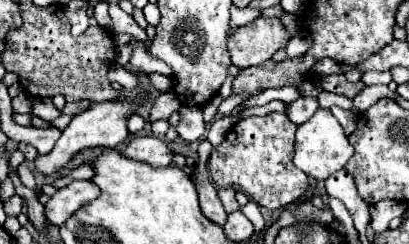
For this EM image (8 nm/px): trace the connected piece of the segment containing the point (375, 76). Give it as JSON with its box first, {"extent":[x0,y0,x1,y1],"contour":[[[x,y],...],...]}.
{"extent":[362,70,392,86],"contour":[[[368,70],[368,72],[362,74],[362,82],[364,82],[366,86],[370,86],[370,84],[388,85],[392,80],[390,71]]]}

